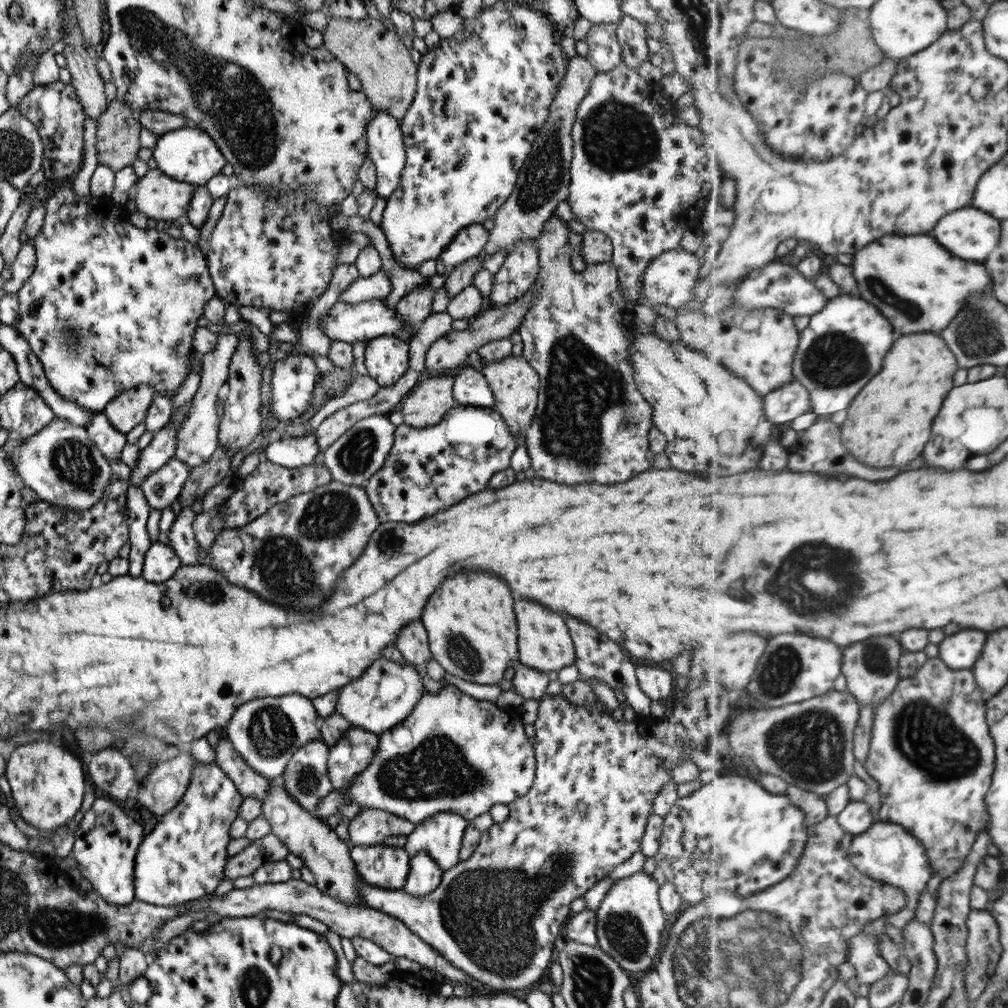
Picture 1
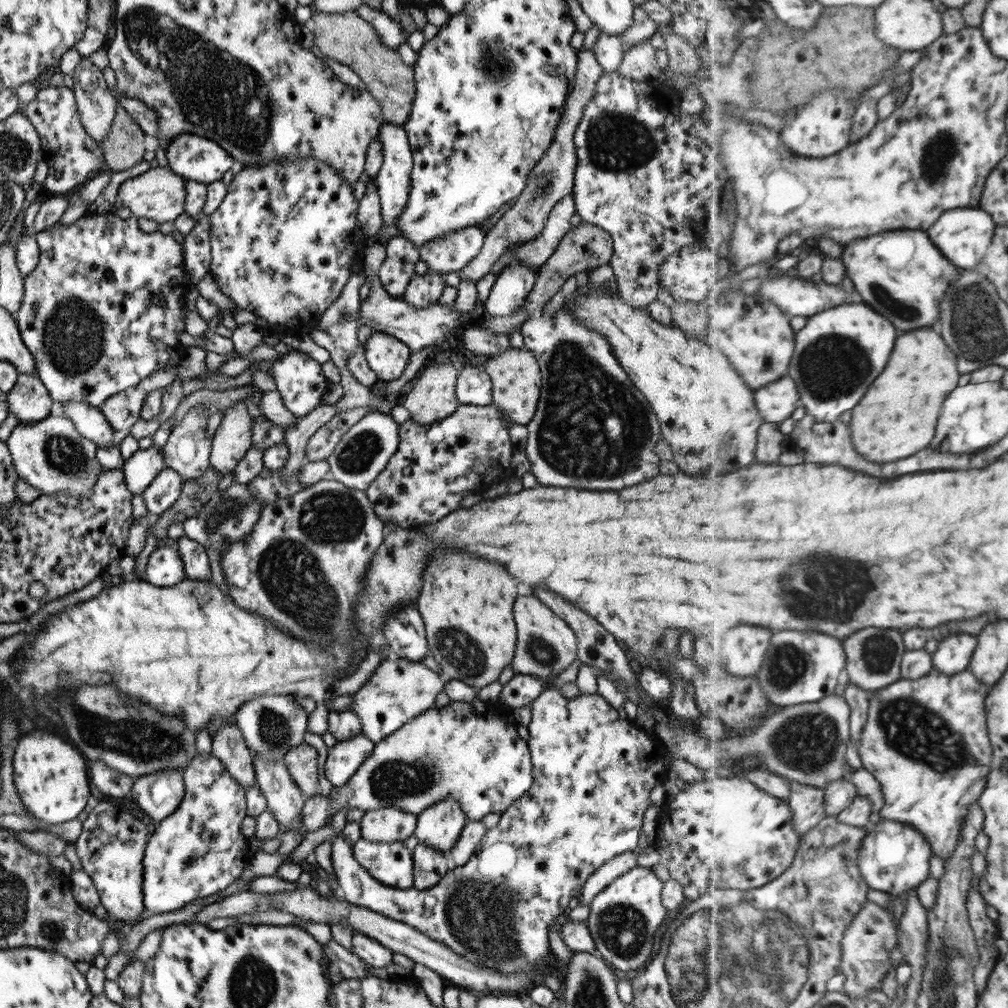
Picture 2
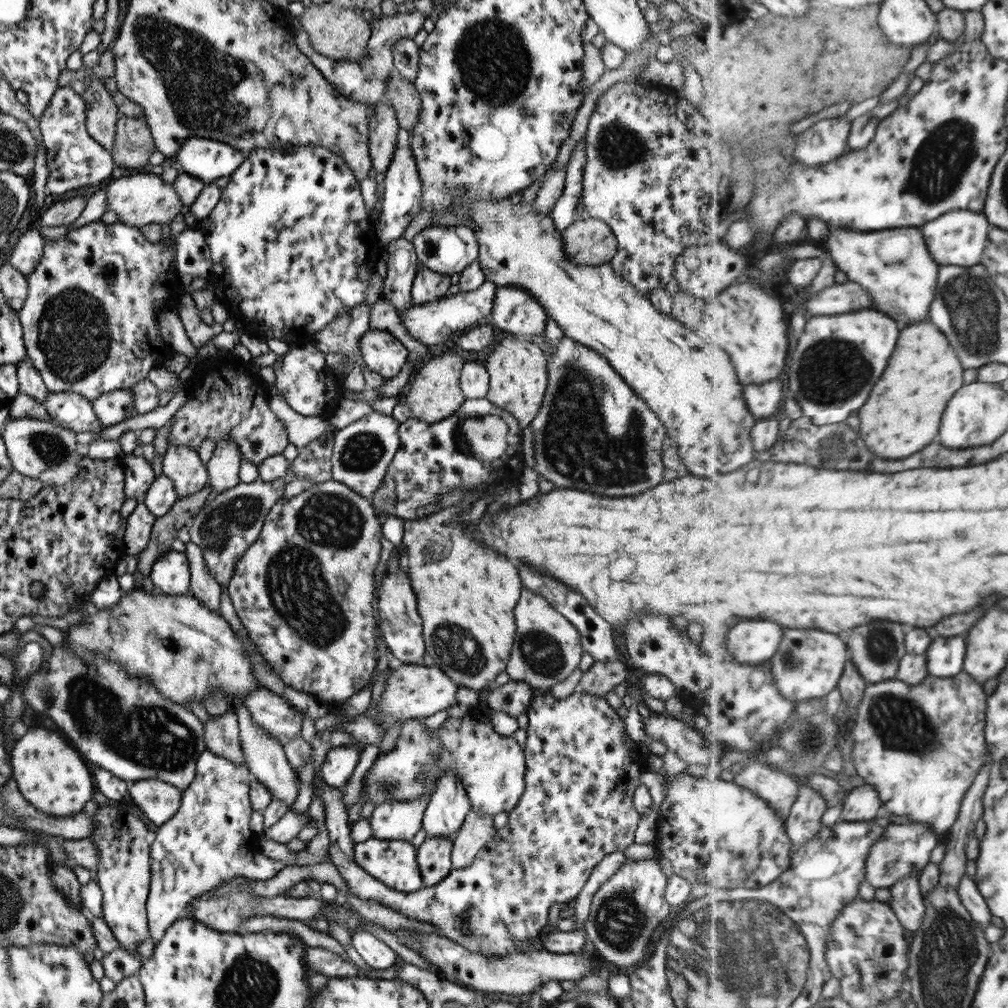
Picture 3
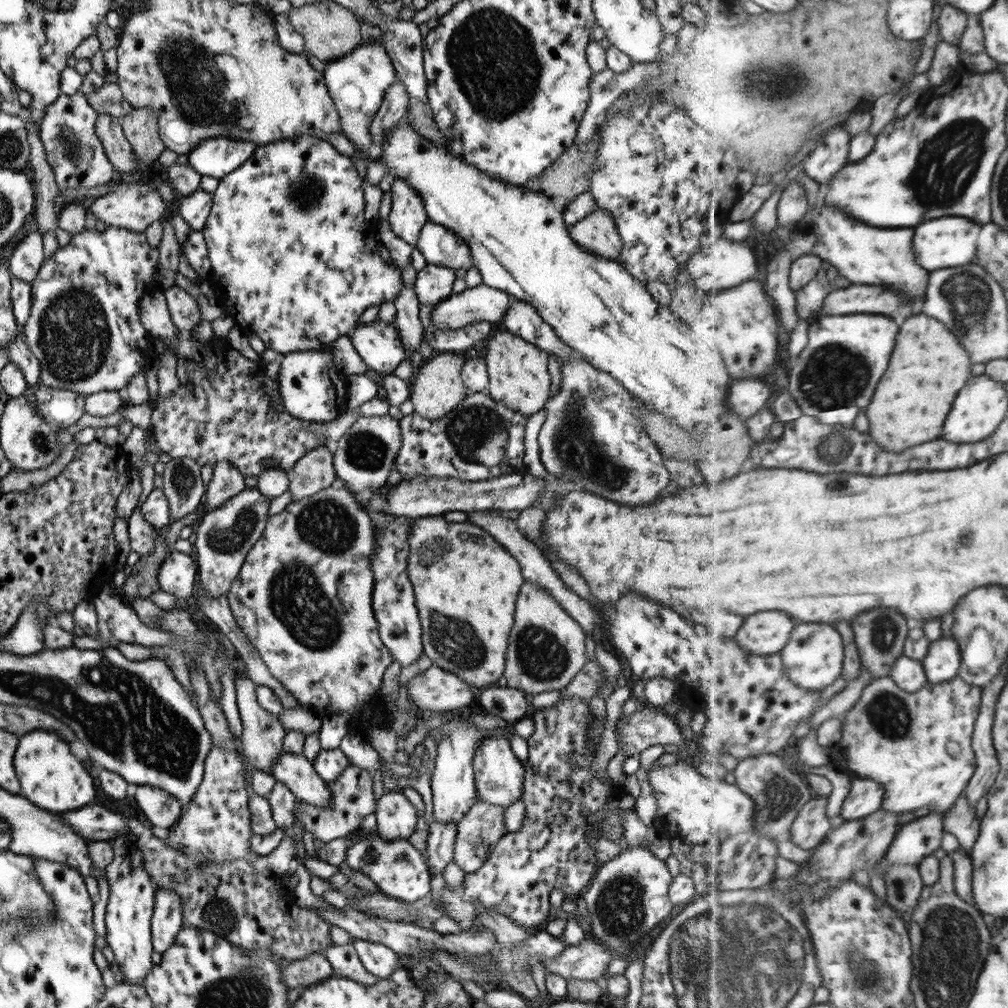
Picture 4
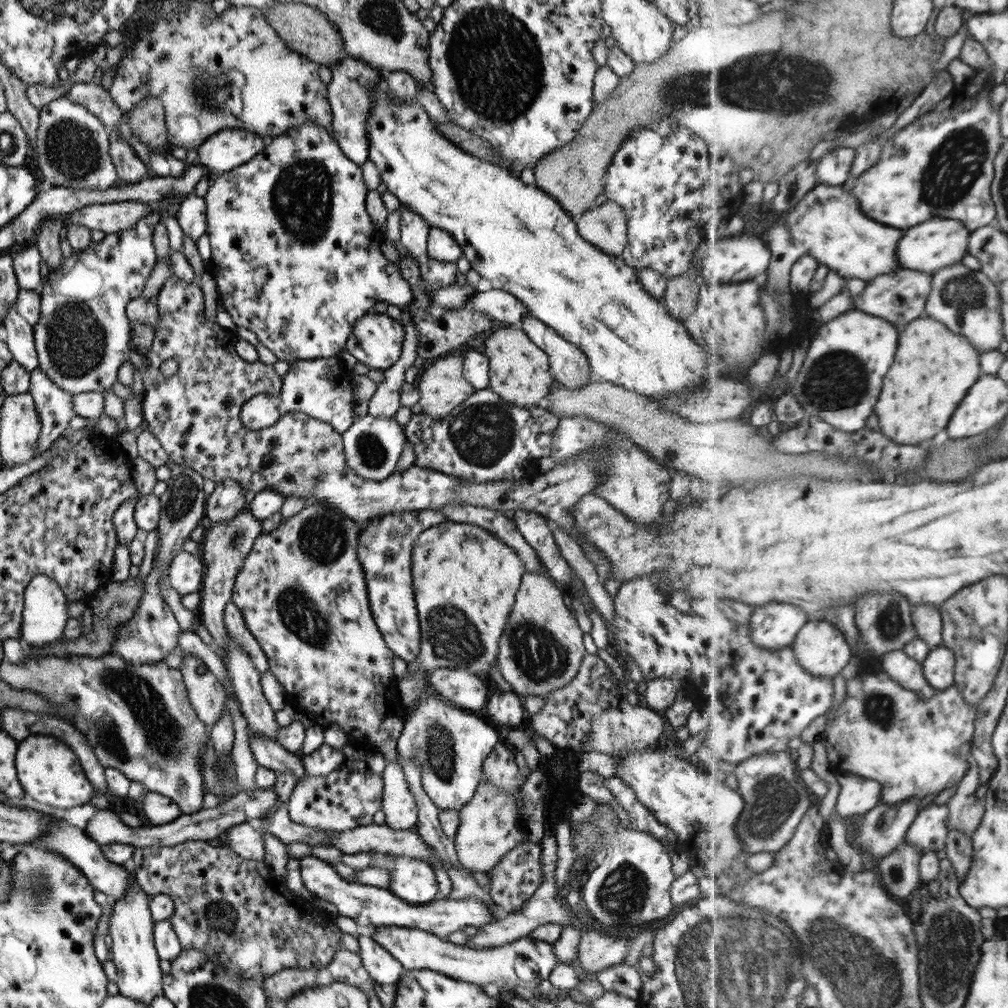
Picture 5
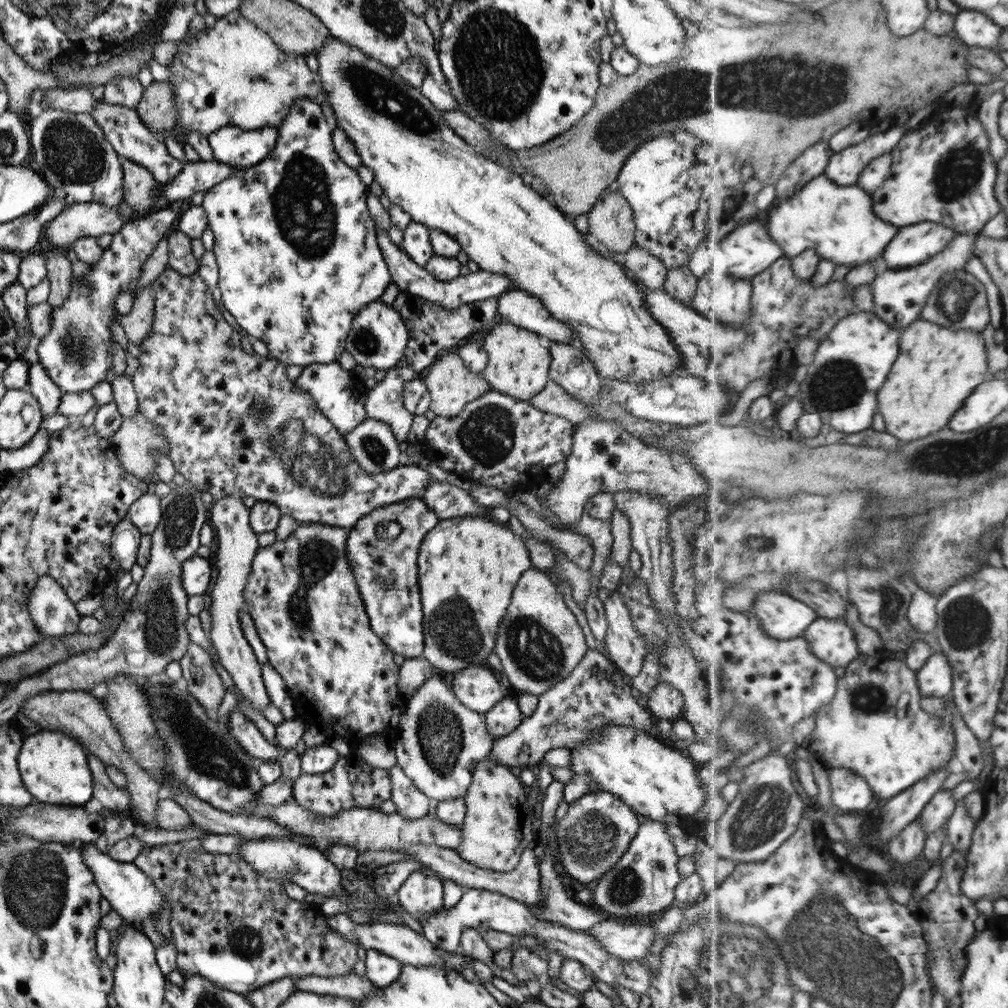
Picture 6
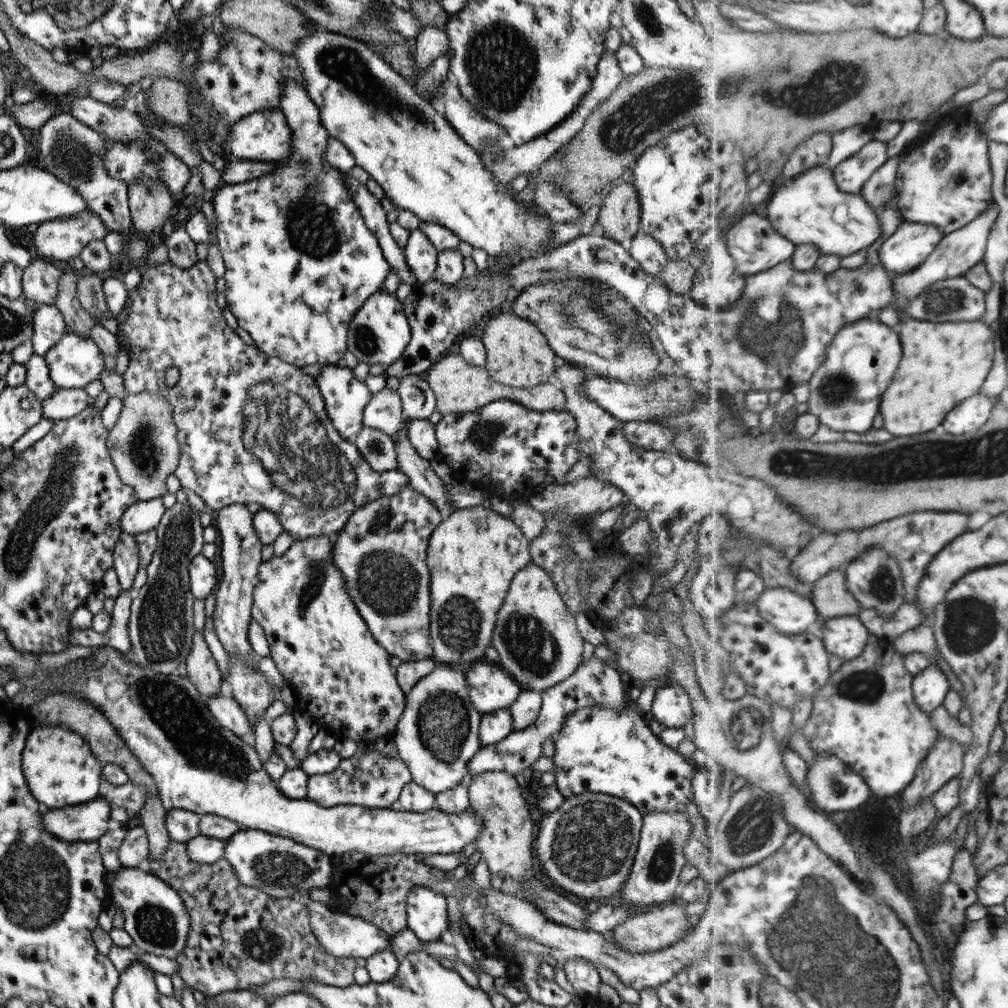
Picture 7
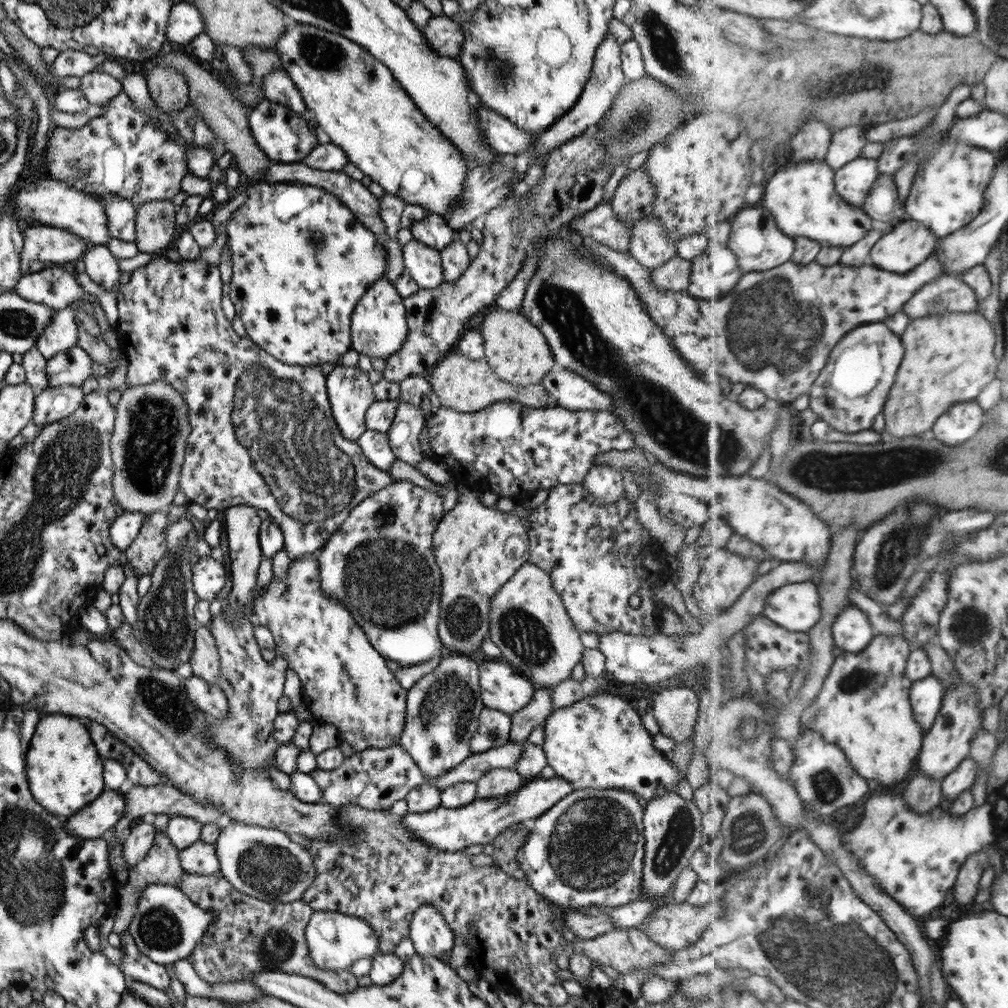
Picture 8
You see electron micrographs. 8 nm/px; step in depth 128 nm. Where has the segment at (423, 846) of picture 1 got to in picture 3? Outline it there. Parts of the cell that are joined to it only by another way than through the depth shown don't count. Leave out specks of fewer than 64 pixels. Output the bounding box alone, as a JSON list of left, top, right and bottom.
[422,770,471,837]

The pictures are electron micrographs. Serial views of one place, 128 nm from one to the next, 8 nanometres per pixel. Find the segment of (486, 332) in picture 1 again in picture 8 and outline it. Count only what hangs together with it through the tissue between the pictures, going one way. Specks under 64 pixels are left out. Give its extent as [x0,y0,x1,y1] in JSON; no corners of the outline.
[609,165,656,230]

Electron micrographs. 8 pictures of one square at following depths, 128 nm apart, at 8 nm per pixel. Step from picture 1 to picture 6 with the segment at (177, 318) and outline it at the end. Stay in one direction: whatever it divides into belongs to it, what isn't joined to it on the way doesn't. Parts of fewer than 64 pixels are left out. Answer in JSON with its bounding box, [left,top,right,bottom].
[33,206,178,393]

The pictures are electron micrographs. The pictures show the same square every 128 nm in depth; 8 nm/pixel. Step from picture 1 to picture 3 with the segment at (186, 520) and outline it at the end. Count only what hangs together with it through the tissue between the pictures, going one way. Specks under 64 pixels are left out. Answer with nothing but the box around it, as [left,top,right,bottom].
[183,542,222,614]

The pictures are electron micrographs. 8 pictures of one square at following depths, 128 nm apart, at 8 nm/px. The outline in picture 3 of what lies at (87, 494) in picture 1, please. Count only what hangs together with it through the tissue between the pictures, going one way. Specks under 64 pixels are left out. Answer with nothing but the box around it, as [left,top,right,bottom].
[1,417,83,486]

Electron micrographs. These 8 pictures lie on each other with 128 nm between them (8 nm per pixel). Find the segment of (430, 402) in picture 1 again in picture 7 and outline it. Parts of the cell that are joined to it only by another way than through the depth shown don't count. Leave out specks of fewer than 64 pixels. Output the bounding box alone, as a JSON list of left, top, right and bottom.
[424,353,567,415]

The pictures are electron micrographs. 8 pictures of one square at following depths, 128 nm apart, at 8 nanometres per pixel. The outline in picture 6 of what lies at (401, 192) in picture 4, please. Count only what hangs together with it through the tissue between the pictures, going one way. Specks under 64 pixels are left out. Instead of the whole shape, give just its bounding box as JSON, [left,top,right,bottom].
[401,221,433,267]

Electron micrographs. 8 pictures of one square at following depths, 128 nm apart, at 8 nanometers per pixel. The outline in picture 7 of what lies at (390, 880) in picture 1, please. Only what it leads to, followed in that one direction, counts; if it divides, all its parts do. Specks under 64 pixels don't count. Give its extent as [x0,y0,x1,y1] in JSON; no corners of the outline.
[406,885,447,941]

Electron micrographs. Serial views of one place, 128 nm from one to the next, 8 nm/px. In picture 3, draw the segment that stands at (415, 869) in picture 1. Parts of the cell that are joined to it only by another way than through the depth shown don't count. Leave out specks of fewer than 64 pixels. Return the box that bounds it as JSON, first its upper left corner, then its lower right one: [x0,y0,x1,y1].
[416,836,453,886]

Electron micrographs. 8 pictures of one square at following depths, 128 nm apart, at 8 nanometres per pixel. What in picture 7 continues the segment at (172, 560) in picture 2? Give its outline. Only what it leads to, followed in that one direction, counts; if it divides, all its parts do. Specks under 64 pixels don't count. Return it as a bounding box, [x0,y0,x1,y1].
[189,555,219,600]

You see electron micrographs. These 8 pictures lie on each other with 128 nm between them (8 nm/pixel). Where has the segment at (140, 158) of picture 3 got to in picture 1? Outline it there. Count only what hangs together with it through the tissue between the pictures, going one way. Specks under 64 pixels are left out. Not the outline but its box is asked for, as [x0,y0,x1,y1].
[96,100,144,171]

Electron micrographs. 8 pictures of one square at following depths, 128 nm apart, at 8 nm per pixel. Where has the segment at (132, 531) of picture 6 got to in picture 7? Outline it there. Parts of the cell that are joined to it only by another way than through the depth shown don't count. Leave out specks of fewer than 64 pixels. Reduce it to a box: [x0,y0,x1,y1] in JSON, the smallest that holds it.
[113,533,139,596]

